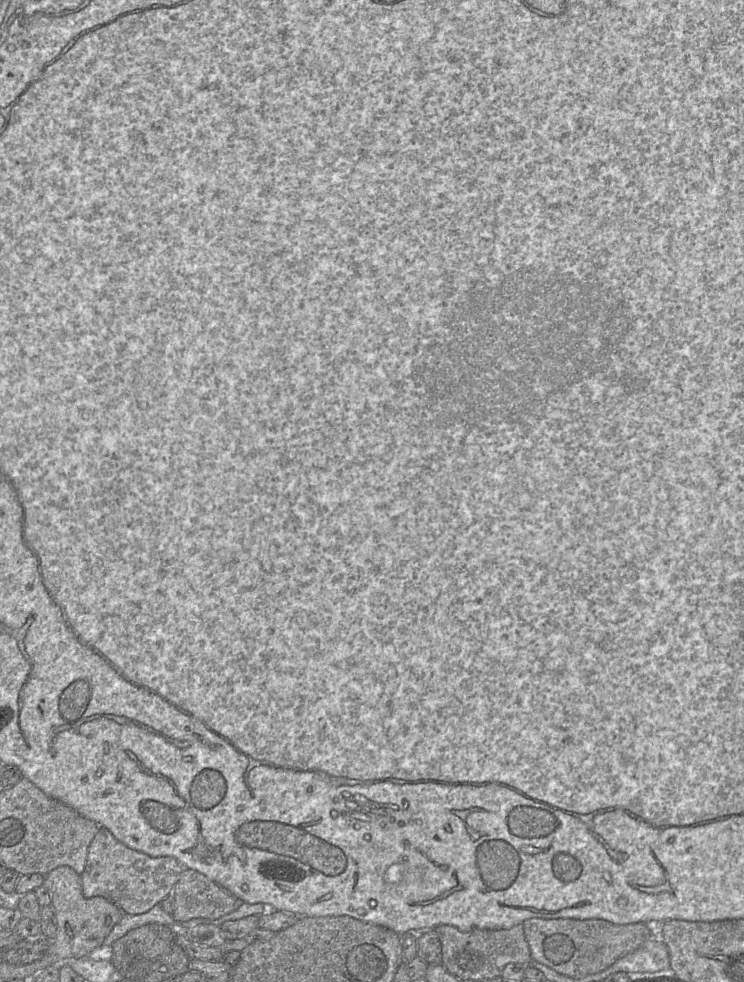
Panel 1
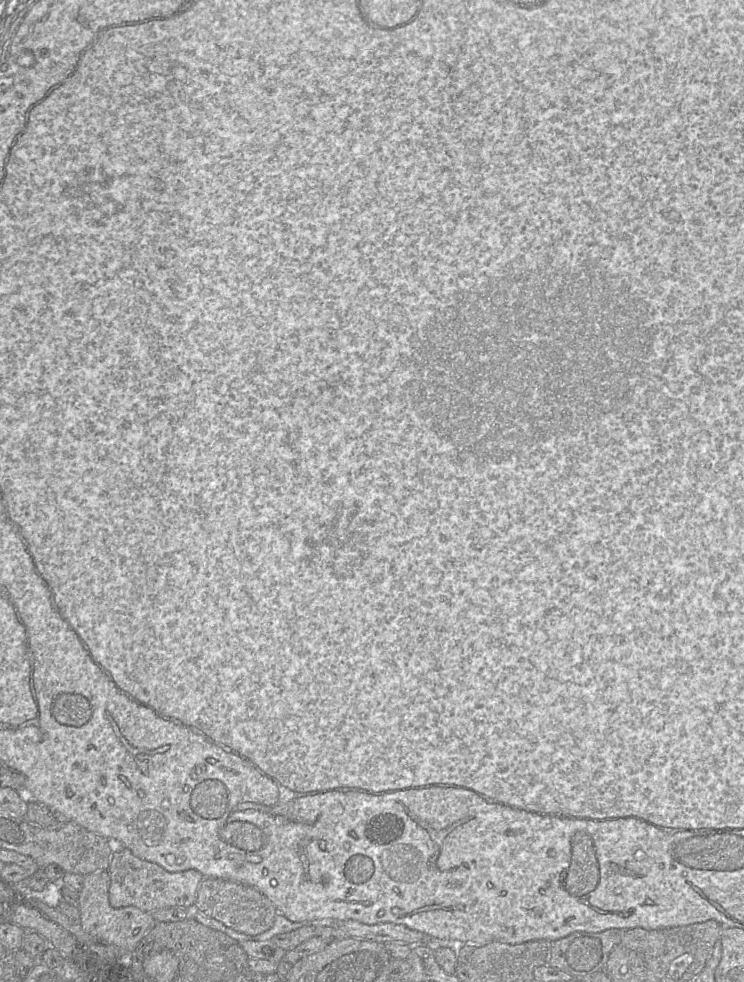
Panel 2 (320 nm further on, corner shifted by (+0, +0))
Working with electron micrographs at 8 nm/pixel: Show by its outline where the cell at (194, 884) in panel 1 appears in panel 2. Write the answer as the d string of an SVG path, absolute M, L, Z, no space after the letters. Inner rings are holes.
M203 878L197 891L194 909L248 935L261 934L270 929L277 915L273 903L257 889L218 878Z

